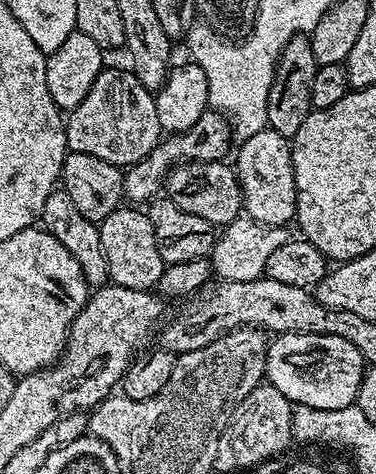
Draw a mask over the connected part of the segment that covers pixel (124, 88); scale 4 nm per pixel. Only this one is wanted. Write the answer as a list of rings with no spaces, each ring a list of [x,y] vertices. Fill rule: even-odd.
[[[110,66],[103,69],[96,77],[92,89],[88,89],[88,97],[80,101],[75,111],[69,112],[66,125],[66,145],[70,151],[100,157],[100,161],[108,161],[123,169],[148,157],[148,153],[152,153],[152,149],[164,135],[160,117],[156,117],[154,95],[134,76],[133,70],[125,70],[121,71],[118,67]]]

